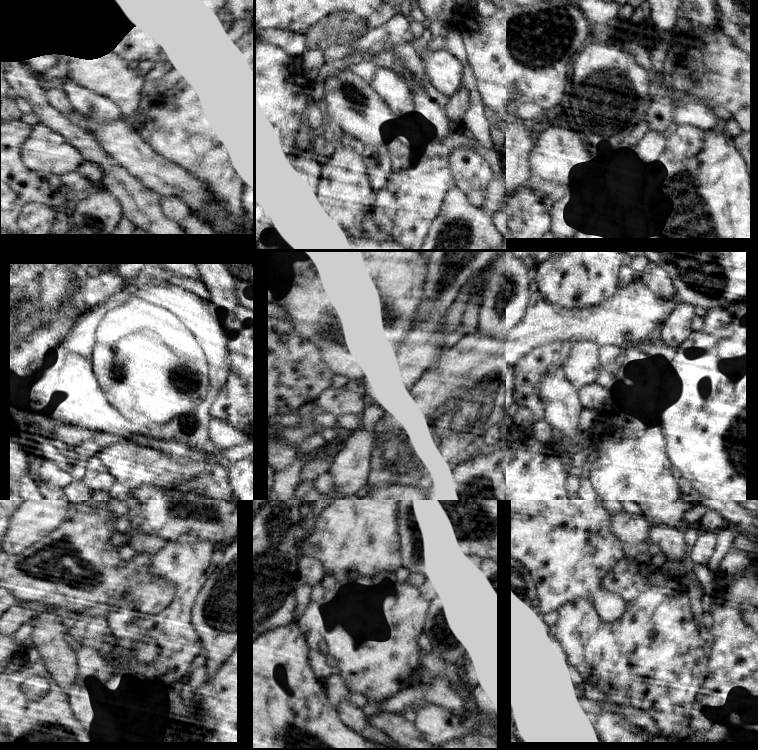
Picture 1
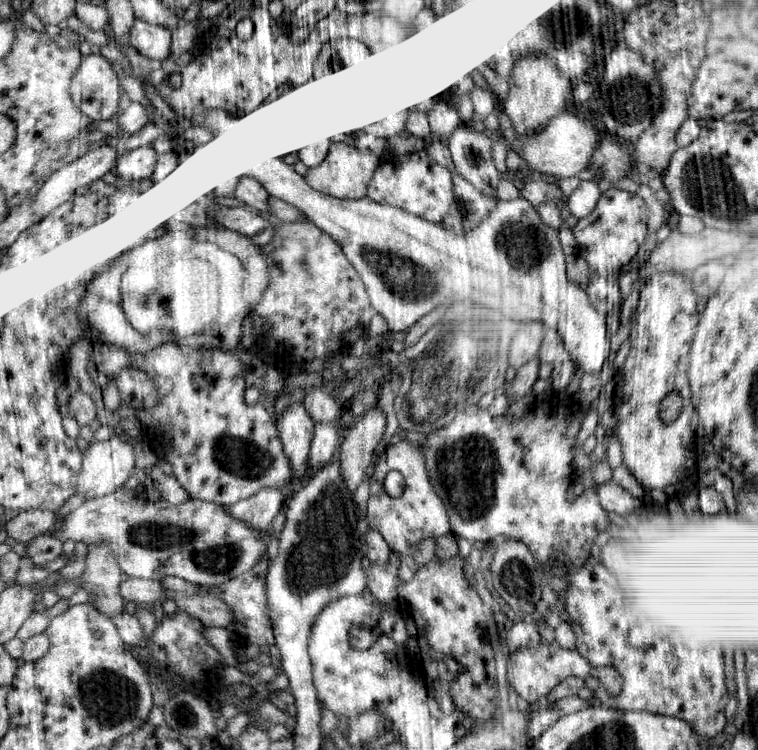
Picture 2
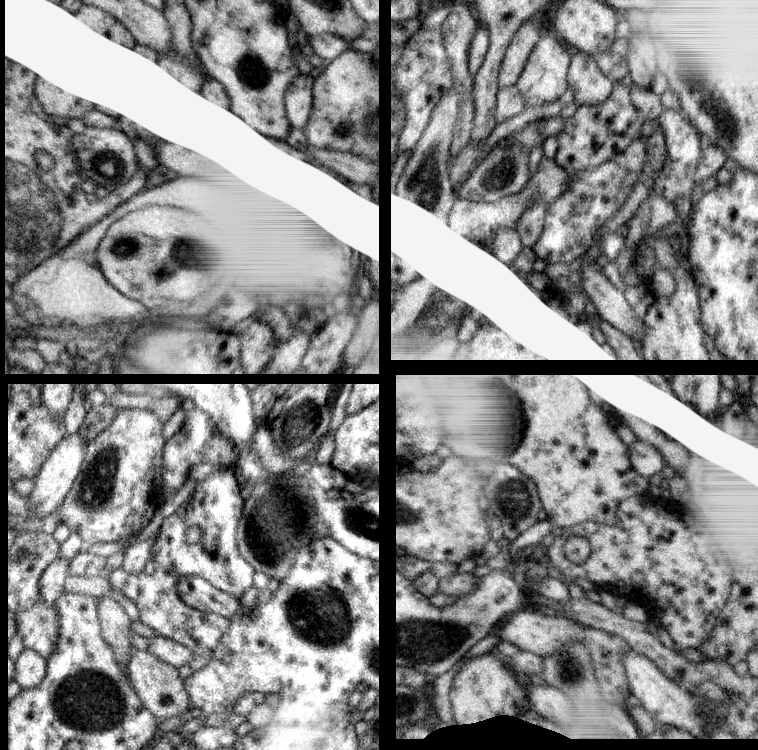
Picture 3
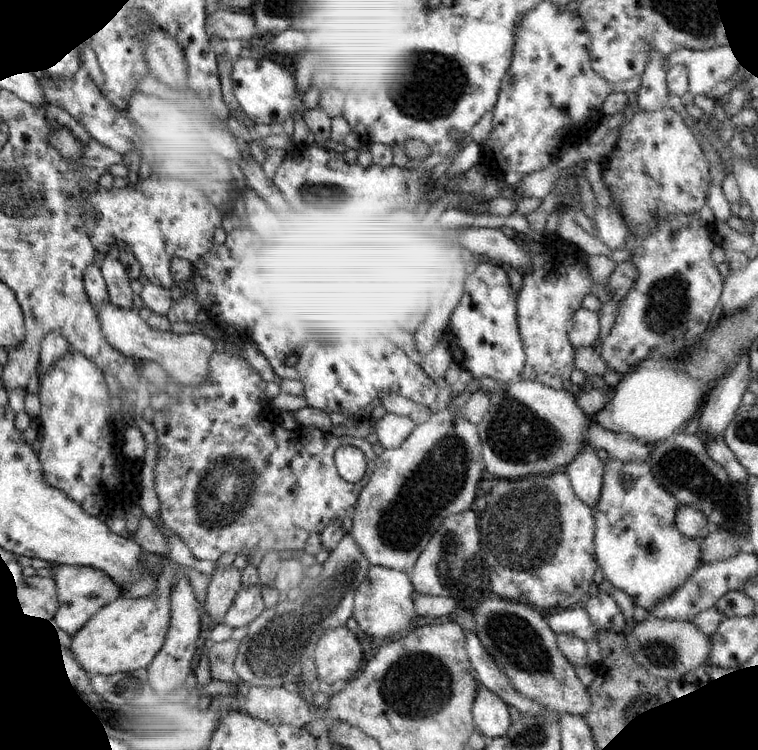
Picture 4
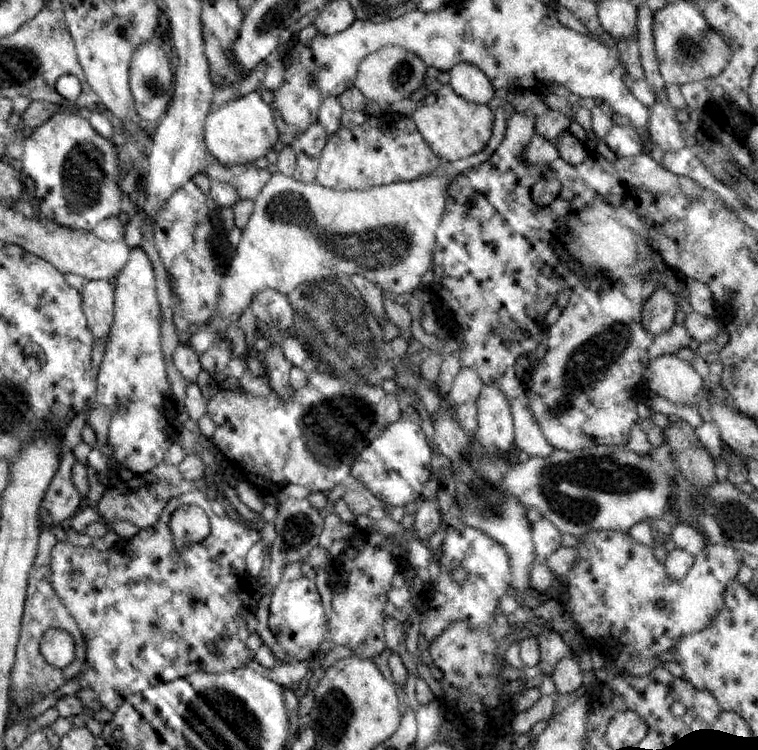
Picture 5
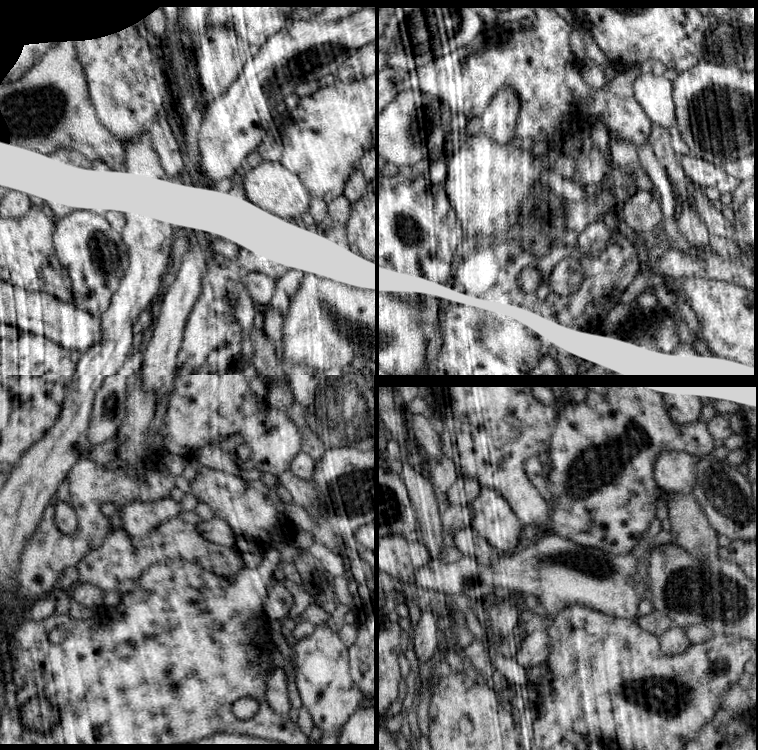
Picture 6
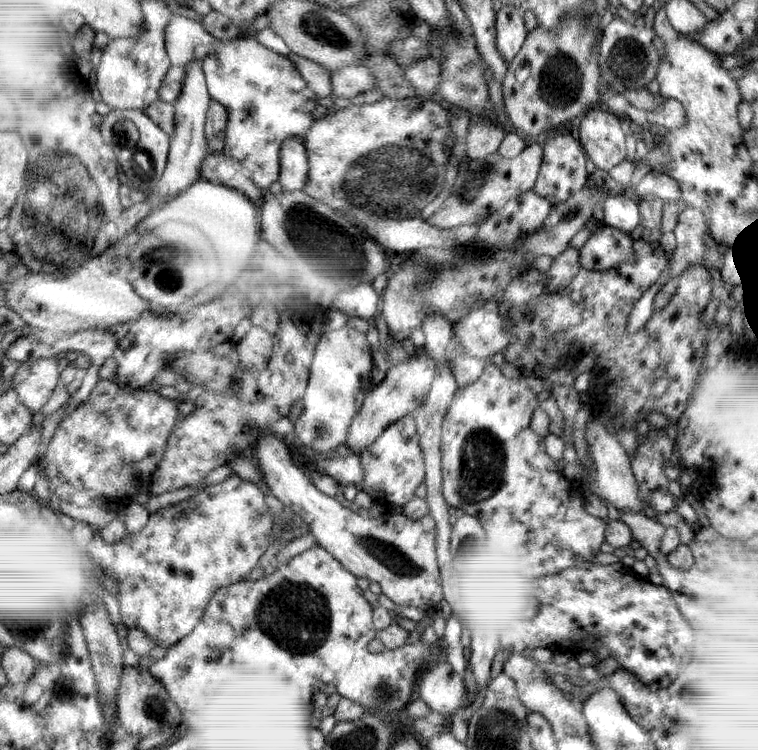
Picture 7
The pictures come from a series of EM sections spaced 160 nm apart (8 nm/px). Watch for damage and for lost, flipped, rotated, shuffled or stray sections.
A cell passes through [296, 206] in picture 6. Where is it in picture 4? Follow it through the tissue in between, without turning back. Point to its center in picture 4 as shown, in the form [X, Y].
[339, 651]

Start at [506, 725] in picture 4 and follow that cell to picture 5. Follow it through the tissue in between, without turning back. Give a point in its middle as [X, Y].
[337, 16]

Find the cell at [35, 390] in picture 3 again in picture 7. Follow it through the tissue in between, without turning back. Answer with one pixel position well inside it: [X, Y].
[2, 420]

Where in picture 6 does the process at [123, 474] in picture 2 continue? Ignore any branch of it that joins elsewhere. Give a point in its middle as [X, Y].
[675, 470]

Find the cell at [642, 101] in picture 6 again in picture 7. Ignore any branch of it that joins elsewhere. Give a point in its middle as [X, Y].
[183, 40]

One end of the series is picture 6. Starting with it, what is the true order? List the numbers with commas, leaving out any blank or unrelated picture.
6, 5, 2, 1, 3, 7, 4

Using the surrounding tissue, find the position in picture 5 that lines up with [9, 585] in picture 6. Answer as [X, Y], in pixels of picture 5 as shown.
[24, 526]

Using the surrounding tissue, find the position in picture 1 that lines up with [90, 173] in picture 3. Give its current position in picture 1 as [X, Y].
[79, 229]

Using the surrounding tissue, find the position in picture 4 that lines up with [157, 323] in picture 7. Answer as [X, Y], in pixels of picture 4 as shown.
[686, 308]

